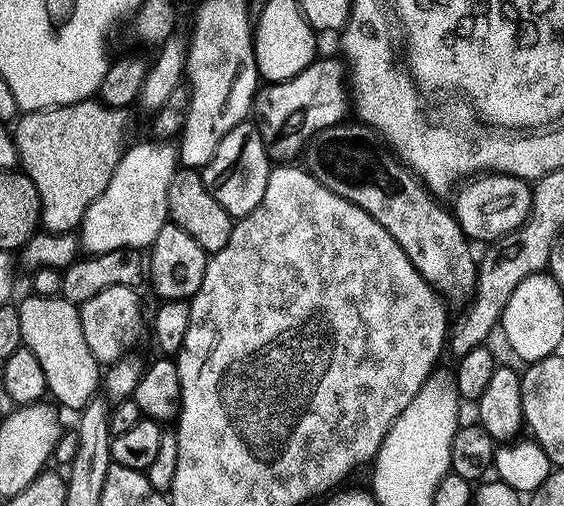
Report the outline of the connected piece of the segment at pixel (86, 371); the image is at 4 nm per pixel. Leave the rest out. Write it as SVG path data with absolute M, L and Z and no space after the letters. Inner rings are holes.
M26 296L18 304L22 344L28 346L38 358L51 397L62 408L64 406L78 412L97 395L102 382L100 363L90 352L83 335L79 307L59 296Z

